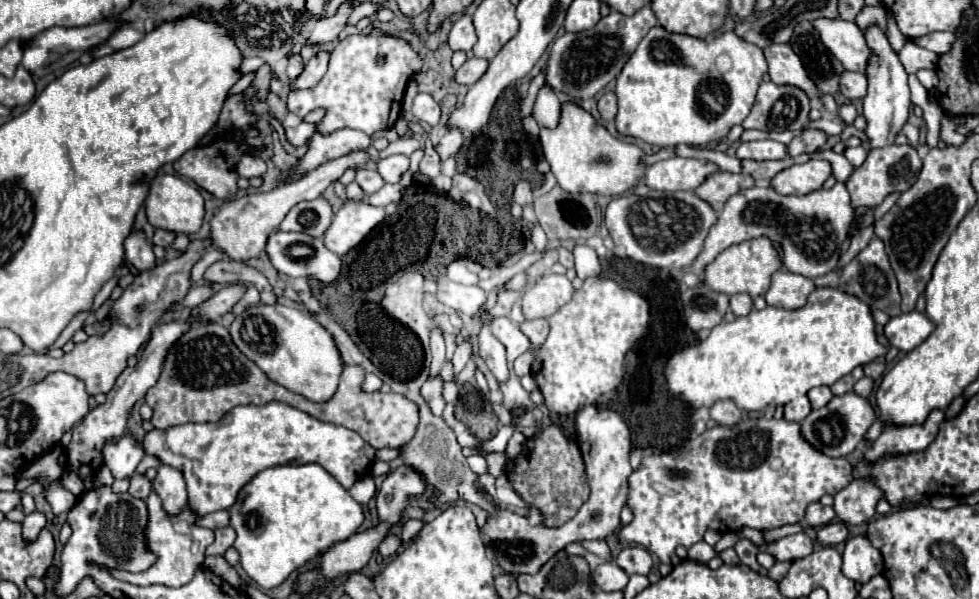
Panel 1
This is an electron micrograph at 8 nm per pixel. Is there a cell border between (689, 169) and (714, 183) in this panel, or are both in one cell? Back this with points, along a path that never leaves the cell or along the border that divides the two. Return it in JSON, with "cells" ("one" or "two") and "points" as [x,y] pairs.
{"cells":"two","points":[[694,191],[695,188],[697,188],[697,186],[700,186],[705,181],[705,178],[707,178],[709,174],[717,172],[717,170],[720,169]]}

